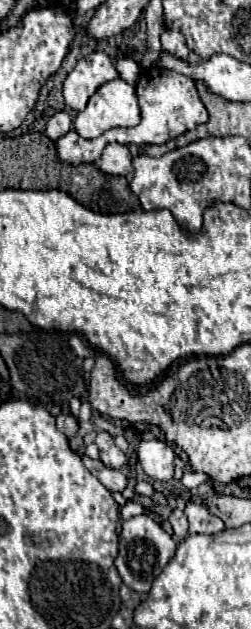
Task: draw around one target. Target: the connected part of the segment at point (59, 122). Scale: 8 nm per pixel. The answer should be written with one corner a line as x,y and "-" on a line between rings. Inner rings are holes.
57,112
57,114
49,120
45,134
47,134
51,140
59,140
59,138
63,138
63,136
71,130
71,124
73,124
73,120
71,120
71,116
69,116
67,112

